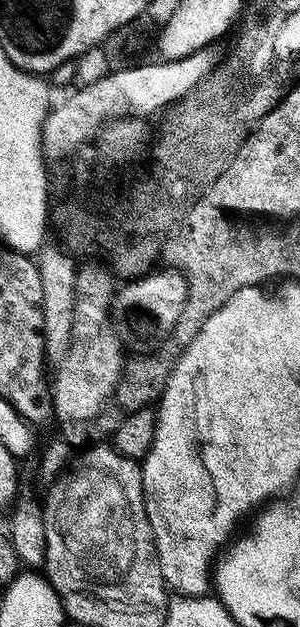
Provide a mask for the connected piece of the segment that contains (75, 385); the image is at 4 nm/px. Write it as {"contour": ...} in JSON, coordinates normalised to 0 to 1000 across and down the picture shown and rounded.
{"contour":[[[273,419],[253,429],[257,485],[247,488],[233,557],[203,579],[187,582],[190,608],[180,604],[170,612],[180,665],[217,676],[270,676],[280,670],[307,673],[327,668],[353,656],[350,644],[357,651],[373,640],[377,624],[400,612],[410,592],[403,549],[377,531],[380,518],[370,515],[383,440],[347,419],[303,419]]]}

